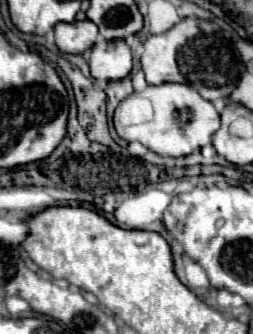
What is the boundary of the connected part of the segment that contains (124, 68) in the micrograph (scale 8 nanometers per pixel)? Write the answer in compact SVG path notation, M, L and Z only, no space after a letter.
M100 40L94 44L90 54L90 72L96 80L122 80L132 70L132 54L124 40L106 42Z

